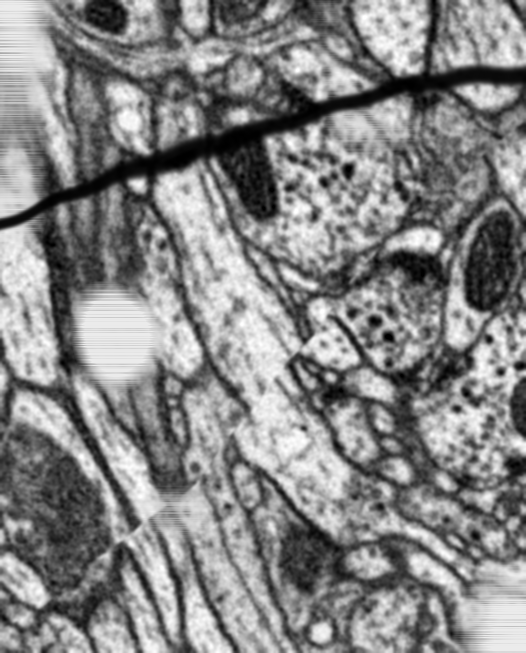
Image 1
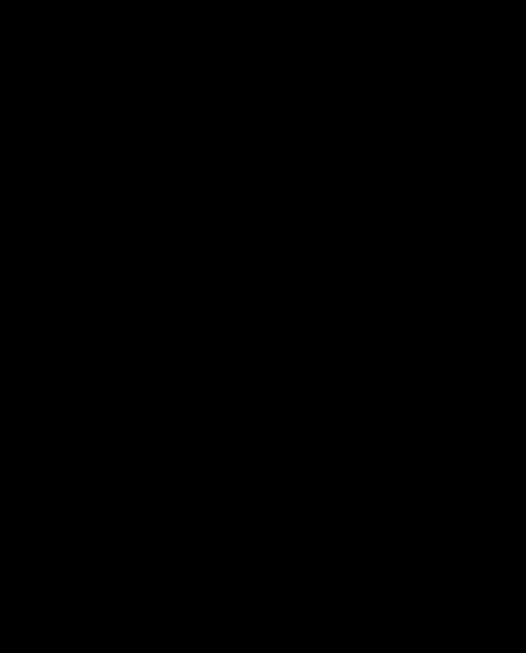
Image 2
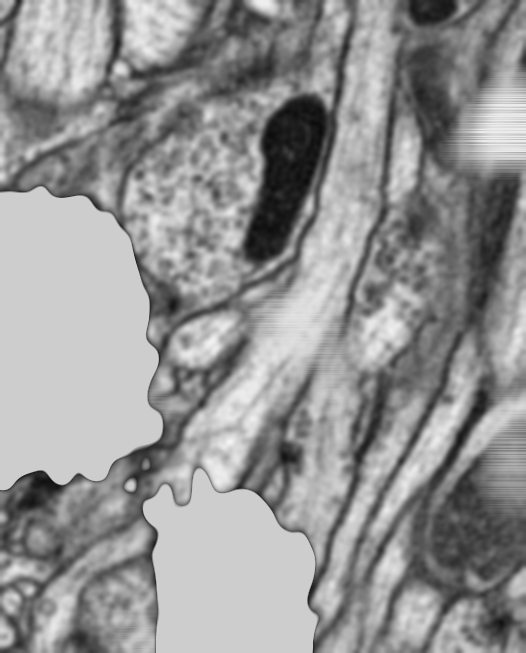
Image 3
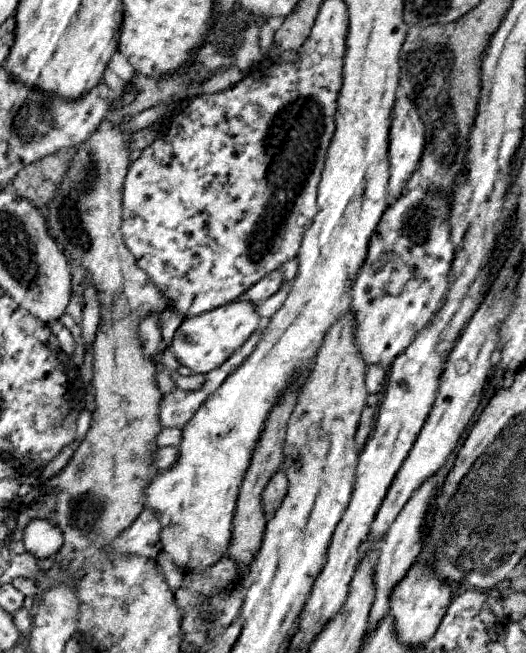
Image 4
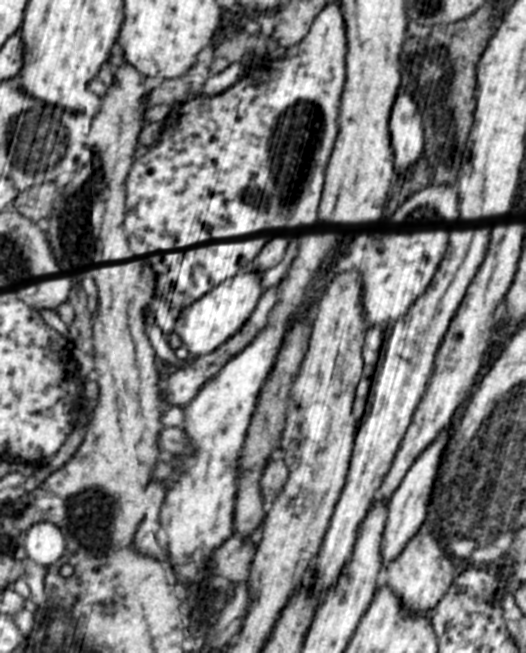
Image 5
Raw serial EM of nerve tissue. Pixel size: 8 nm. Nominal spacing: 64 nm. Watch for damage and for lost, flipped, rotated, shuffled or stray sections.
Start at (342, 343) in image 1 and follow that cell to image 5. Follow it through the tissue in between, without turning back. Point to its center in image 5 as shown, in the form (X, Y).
(214, 319)

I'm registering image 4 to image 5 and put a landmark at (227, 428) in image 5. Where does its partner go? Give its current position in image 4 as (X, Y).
(230, 444)

